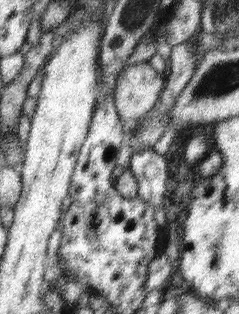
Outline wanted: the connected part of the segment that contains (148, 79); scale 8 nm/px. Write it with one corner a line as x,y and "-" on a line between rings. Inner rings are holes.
141,62
123,68
117,77
113,98
119,119
123,123
129,123
146,116
156,105
160,93
165,86
165,76
154,70
149,62

